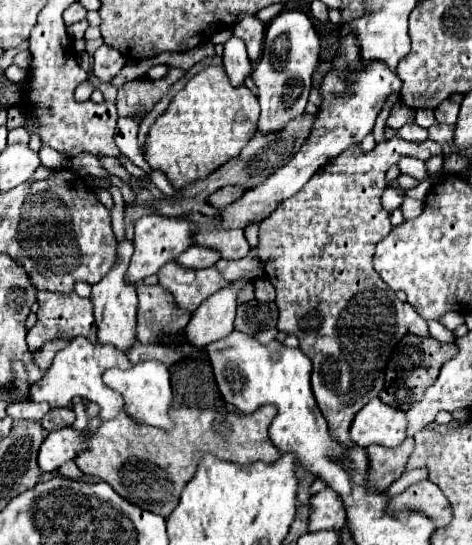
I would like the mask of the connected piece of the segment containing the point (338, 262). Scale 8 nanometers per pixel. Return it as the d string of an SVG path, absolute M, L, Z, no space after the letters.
M392 137L376 145L370 153L362 153L360 147L346 149L346 153L340 153L338 159L324 165L294 197L282 201L276 211L260 223L260 245L256 253L264 261L264 277L268 277L276 289L278 329L296 335L300 339L300 349L312 359L312 391L318 409L328 423L332 439L348 449L356 447L348 435L350 421L366 401L378 397L382 391L384 369L394 343L406 333L428 335L426 321L412 305L400 301L372 267L374 247L392 229L388 213L380 205L380 197L386 189L384 175L390 165L412 155L414 151L410 149L418 149L418 159L424 161L434 155L442 157L442 147L432 139L412 143L402 137Z

